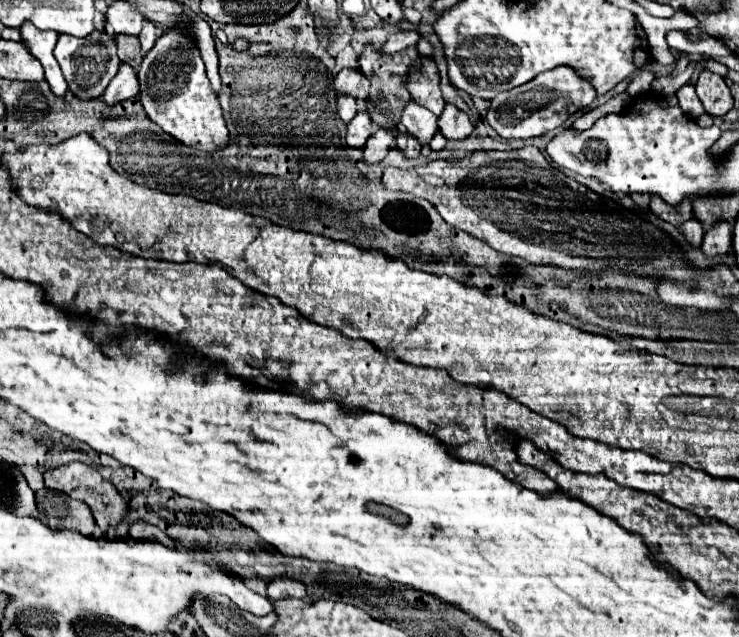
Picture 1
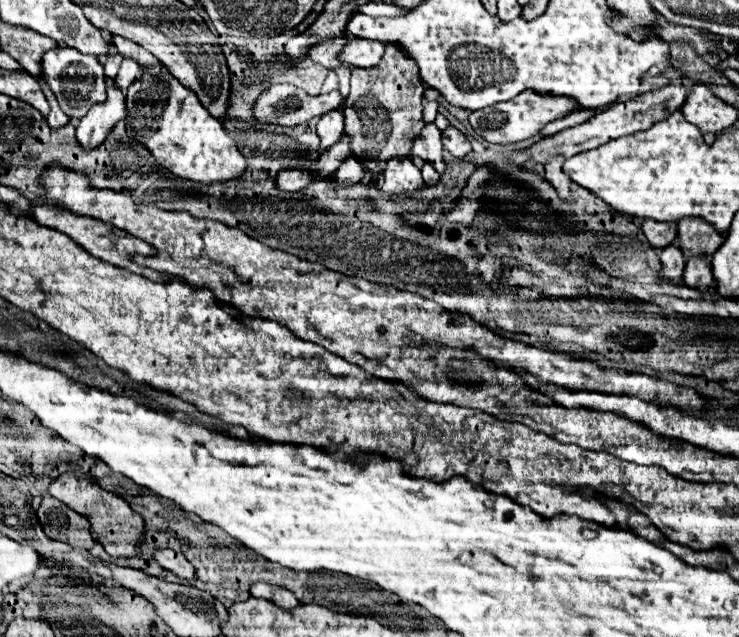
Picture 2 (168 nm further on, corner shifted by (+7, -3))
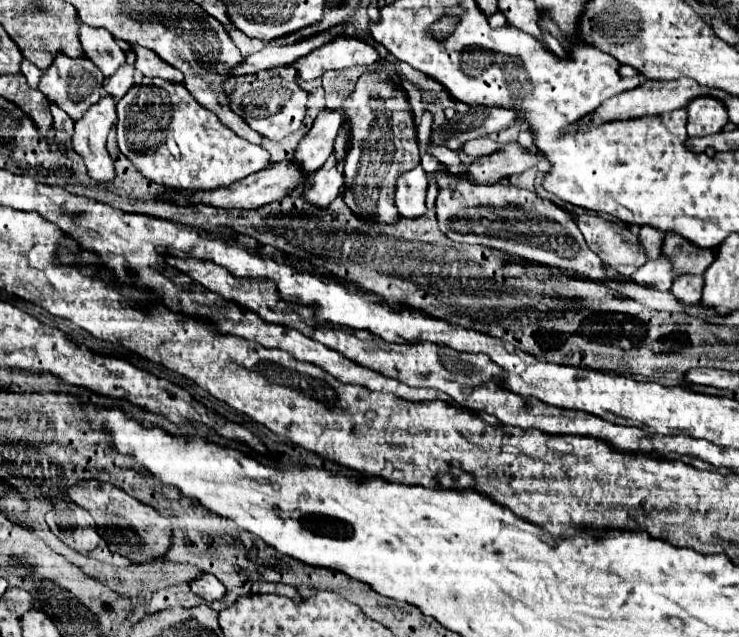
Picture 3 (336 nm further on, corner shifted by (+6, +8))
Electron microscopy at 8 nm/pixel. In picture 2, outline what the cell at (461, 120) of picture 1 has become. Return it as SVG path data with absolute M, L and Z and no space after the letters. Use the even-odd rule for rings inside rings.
M449 126L443 132L443 146L455 156L455 158L465 158L471 152L471 142L461 134L457 128Z

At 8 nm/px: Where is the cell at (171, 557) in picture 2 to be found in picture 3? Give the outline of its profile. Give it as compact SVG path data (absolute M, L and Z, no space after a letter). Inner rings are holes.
M200 573L200 577L192 579L188 585L190 585L192 593L204 597L206 601L218 599L218 597L222 597L222 595L226 593L224 585L222 585L222 583L220 583L212 573Z

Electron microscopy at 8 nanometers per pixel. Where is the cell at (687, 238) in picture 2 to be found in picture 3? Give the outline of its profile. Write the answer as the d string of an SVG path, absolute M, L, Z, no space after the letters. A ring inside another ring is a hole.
M674 233L666 235L662 253L670 257L676 275L680 273L700 273L702 275L714 261L714 249L694 249L690 241Z

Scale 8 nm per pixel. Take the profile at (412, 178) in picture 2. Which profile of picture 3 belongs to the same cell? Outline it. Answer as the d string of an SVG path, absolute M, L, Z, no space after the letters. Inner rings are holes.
M420 165L398 177L396 207L402 213L402 217L420 217L426 213L424 205L426 187L428 187L428 175Z

